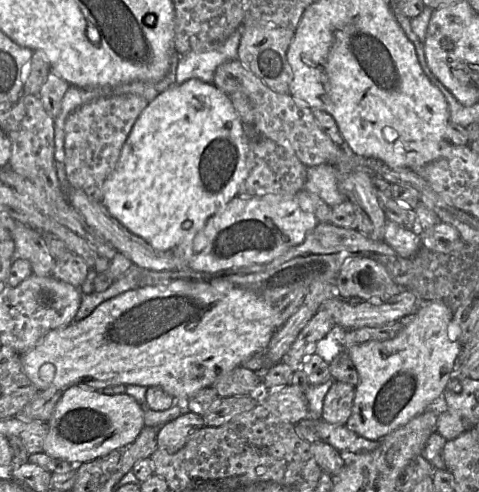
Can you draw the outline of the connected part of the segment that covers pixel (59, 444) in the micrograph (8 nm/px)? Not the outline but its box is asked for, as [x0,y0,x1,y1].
[43,385,144,465]

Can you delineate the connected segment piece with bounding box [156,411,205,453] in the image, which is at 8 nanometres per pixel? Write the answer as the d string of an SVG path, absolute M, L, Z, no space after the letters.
M191 411L184 412L176 419L160 426L156 436L157 448L175 453L204 427L203 417Z

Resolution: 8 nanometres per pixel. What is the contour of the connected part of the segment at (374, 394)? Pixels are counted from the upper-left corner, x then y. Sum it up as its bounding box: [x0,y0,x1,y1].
[342,302,463,441]

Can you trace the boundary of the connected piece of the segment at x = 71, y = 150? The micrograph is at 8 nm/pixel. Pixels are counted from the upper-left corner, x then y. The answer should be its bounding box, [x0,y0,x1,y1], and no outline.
[64,94,149,202]

